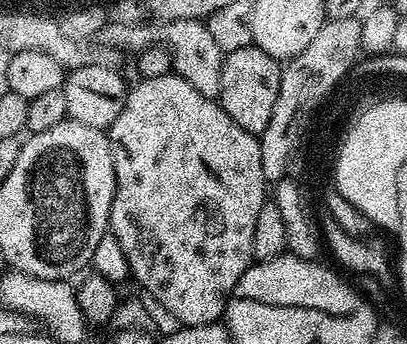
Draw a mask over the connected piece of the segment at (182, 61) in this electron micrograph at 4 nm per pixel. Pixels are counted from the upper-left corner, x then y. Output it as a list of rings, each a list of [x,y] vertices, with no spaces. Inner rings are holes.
[[[171,20],[161,26],[144,25],[136,30],[123,29],[119,24],[114,24],[112,30],[109,30],[108,46],[113,49],[126,47],[131,53],[138,53],[152,46],[155,41],[169,51],[172,59],[172,70],[182,79],[186,79],[195,89],[199,89],[199,93],[203,93],[203,97],[217,99],[220,96],[223,53],[219,49],[219,45],[215,45],[215,40],[211,37],[208,26],[202,20]]]

